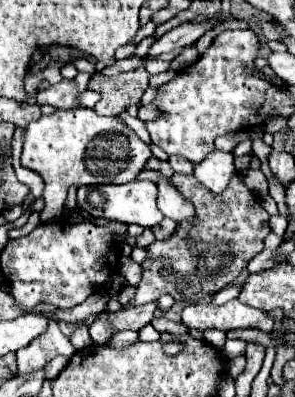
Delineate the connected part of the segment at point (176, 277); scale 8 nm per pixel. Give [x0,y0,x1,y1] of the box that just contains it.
[122,173,270,307]

